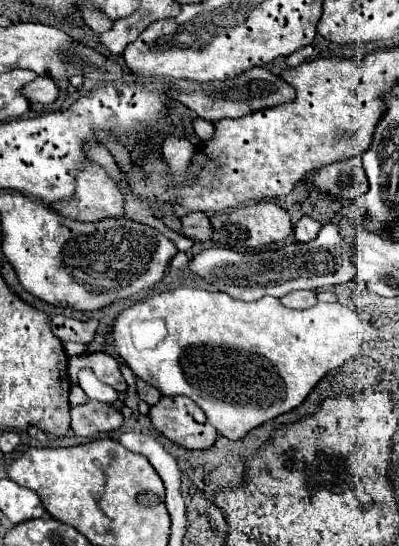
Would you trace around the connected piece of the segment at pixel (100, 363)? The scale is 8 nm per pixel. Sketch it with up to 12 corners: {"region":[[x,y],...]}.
{"region":[[107,353],[69,359],[67,373],[77,381],[83,367],[121,395],[127,385],[119,363]]}

